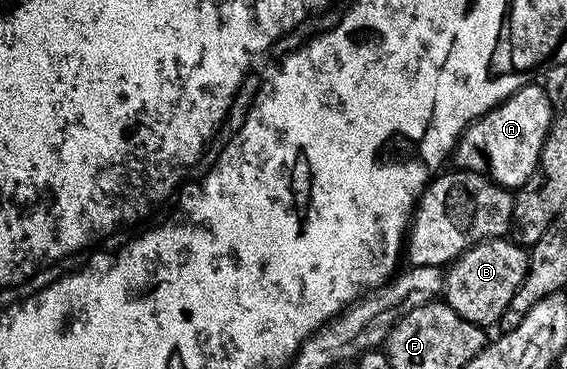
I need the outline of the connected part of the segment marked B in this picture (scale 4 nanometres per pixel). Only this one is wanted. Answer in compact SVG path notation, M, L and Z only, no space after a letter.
M510 238L484 240L452 262L443 277L443 297L462 318L482 327L497 325L526 280L530 253Z

